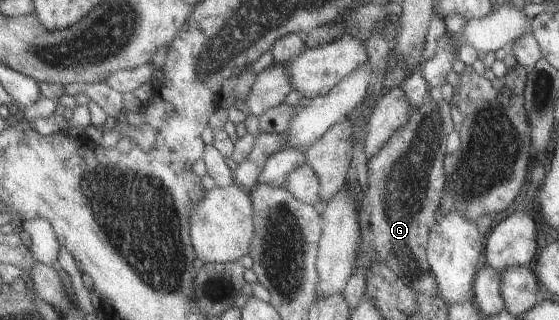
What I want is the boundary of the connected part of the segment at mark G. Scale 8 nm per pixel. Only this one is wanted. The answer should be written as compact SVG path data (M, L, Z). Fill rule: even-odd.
M427 94L409 121L370 159L367 189L358 211L362 251L356 255L355 273L368 273L374 264L380 264L415 292L438 295L436 277L427 263L424 247L445 189L446 145L453 130L450 105L445 100L434 101Z

